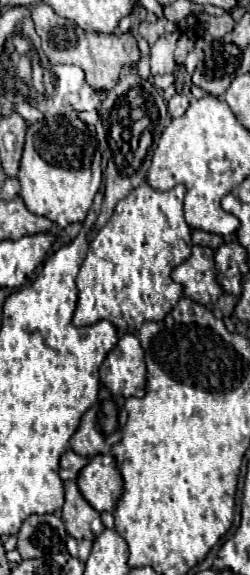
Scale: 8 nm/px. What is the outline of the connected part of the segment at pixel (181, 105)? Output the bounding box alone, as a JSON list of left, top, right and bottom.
[168,95,188,117]

